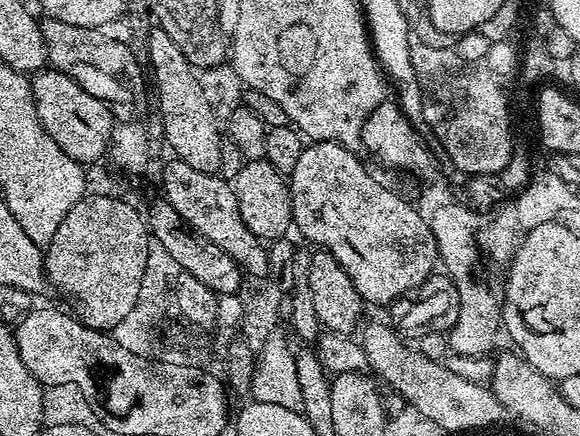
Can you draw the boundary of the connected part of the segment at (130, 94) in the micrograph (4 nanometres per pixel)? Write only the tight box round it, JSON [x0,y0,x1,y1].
[39,18,148,121]

